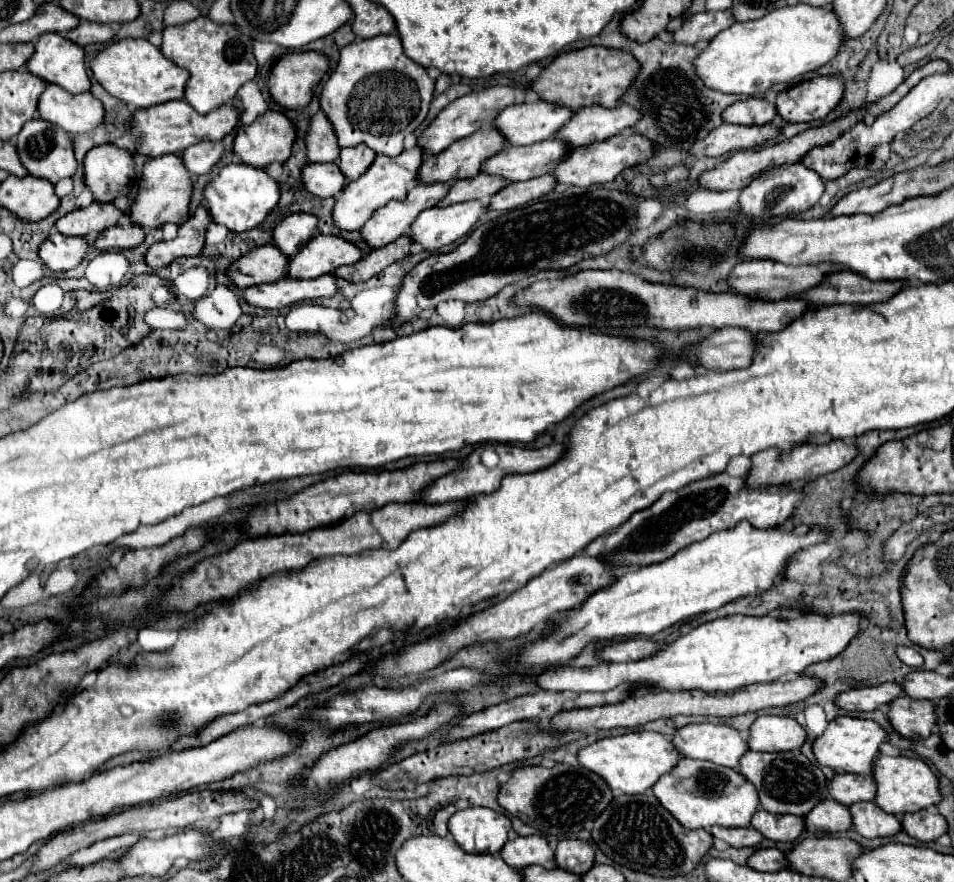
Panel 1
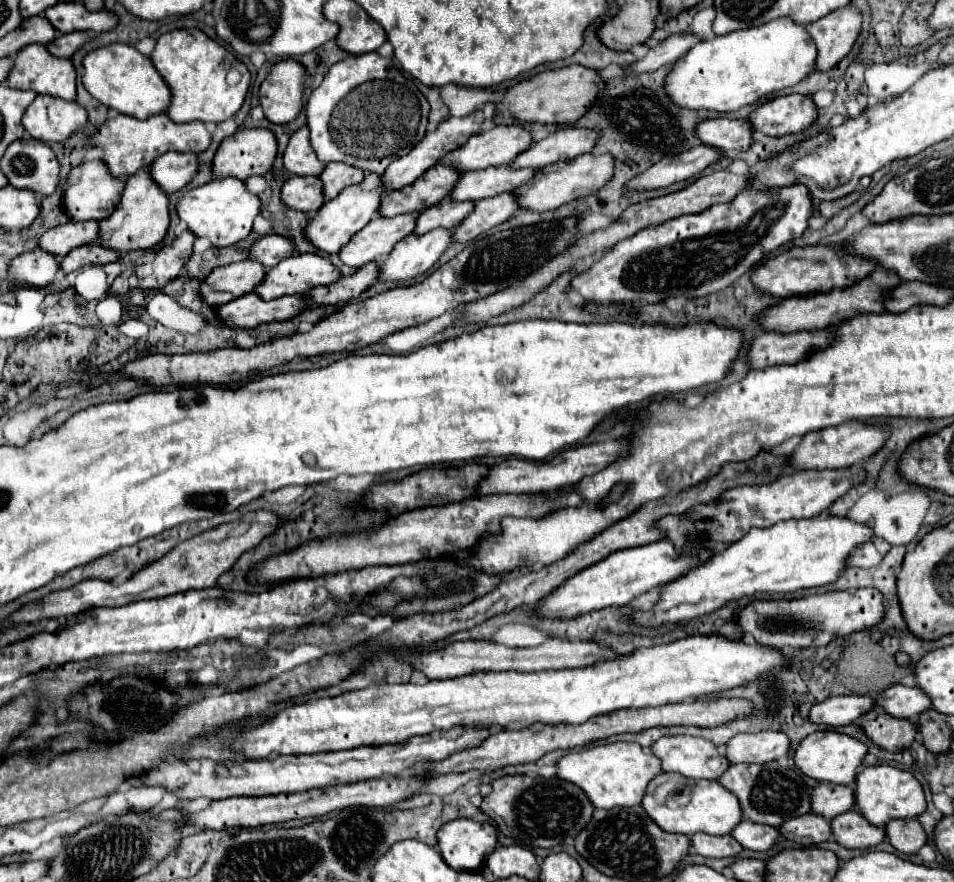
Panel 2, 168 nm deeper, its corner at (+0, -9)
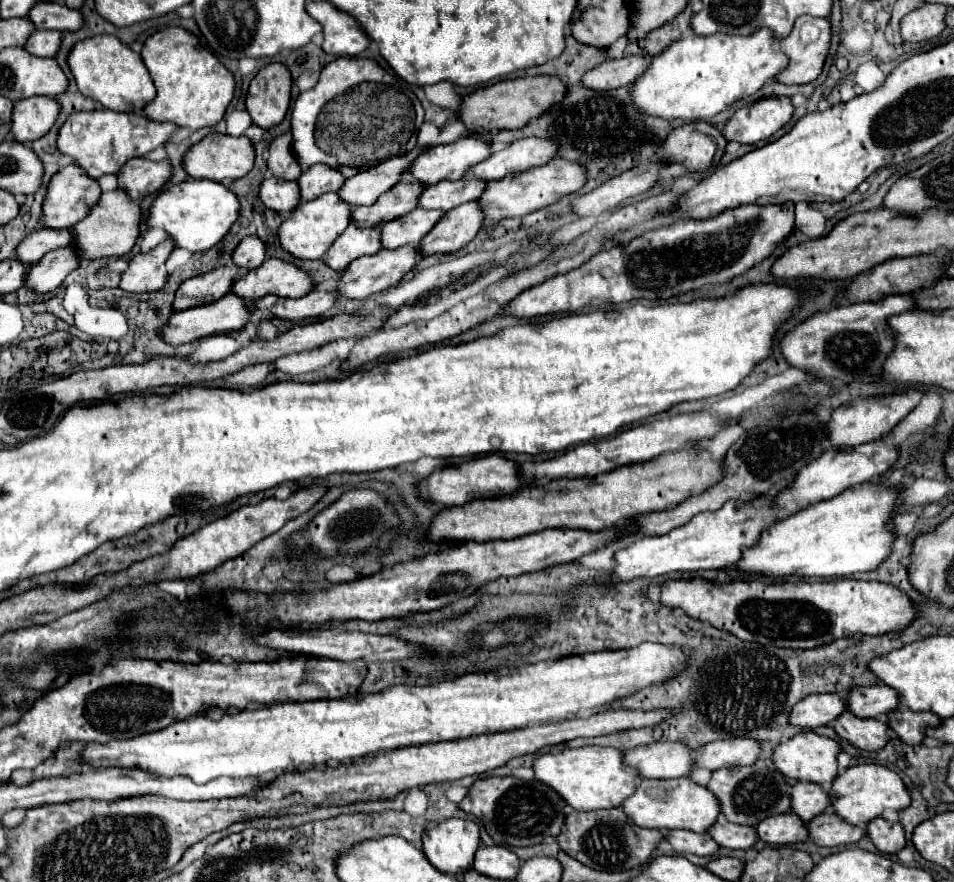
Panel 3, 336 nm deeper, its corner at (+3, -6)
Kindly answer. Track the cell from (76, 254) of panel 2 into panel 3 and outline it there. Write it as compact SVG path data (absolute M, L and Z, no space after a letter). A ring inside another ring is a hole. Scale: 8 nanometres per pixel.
M72 247L56 249L44 255L36 265L26 269L24 285L34 293L50 293L62 285L66 275L80 265L80 259L72 255Z

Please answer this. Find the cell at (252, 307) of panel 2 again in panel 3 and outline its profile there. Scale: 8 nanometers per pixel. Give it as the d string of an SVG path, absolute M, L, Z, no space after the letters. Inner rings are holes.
M228 293L226 297L222 297L220 301L214 301L210 305L200 305L200 307L192 307L192 309L186 309L186 311L172 313L168 323L162 329L158 329L158 333L164 339L164 343L168 343L172 347L178 347L182 343L202 339L202 337L208 337L212 333L236 331L236 329L240 329L240 327L244 327L248 323L248 317L250 317L250 311L244 305L244 301L240 301L236 295Z

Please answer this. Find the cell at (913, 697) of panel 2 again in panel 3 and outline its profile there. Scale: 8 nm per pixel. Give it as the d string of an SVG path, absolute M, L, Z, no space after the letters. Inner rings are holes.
M888 685L852 687L846 695L846 707L852 715L862 719L882 717L898 707L898 695Z

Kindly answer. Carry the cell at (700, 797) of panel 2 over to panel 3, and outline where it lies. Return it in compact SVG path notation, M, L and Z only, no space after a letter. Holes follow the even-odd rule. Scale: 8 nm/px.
M690 777L680 779L644 779L636 791L622 801L622 811L638 825L638 827L670 831L670 829L686 829L697 833L704 833L720 815L720 805L716 797L700 787Z

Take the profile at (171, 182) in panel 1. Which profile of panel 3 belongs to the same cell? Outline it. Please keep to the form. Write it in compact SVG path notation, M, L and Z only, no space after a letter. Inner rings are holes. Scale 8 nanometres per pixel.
M120 191L102 193L100 201L90 207L90 213L72 227L72 245L80 259L100 259L100 257L122 257L128 255L138 239L140 207L130 199L124 199Z

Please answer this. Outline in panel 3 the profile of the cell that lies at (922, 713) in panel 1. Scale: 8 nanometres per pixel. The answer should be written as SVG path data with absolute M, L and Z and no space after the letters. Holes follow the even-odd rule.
M844 711L834 723L834 731L864 751L880 751L888 741L888 725L878 719L854 719L850 711Z

